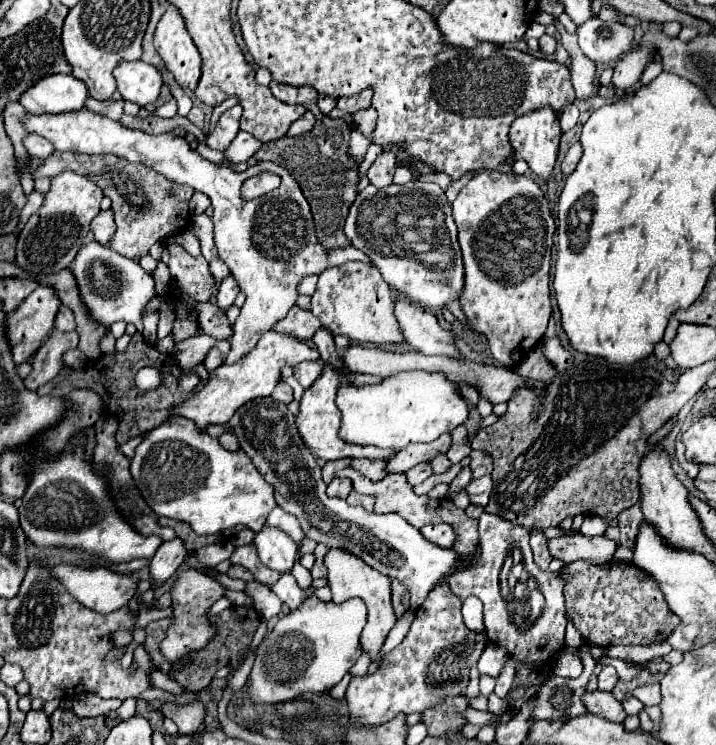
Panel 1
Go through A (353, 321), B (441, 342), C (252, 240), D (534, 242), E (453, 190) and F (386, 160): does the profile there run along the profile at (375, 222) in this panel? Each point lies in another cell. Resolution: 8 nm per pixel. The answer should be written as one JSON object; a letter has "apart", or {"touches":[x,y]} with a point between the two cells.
{"A":{"touches":[382,276]},"B":{"touches":[415,303]},"C":{"touches":[363,251]},"D":{"touches":[460,249]},"E":{"touches":[447,198]},"F":{"touches":[380,188]}}

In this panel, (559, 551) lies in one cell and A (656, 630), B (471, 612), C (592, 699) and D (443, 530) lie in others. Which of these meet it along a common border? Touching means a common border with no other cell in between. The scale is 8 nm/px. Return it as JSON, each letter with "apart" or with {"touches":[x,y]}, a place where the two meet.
{"A":{"touches":[589,562]},"B":"apart","C":"apart","D":"apart"}

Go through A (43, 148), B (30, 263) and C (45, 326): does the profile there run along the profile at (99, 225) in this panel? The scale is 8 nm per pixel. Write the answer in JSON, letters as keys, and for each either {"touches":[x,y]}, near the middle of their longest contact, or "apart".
{"A":"apart","B":{"touches":[90,224]},"C":"apart"}

